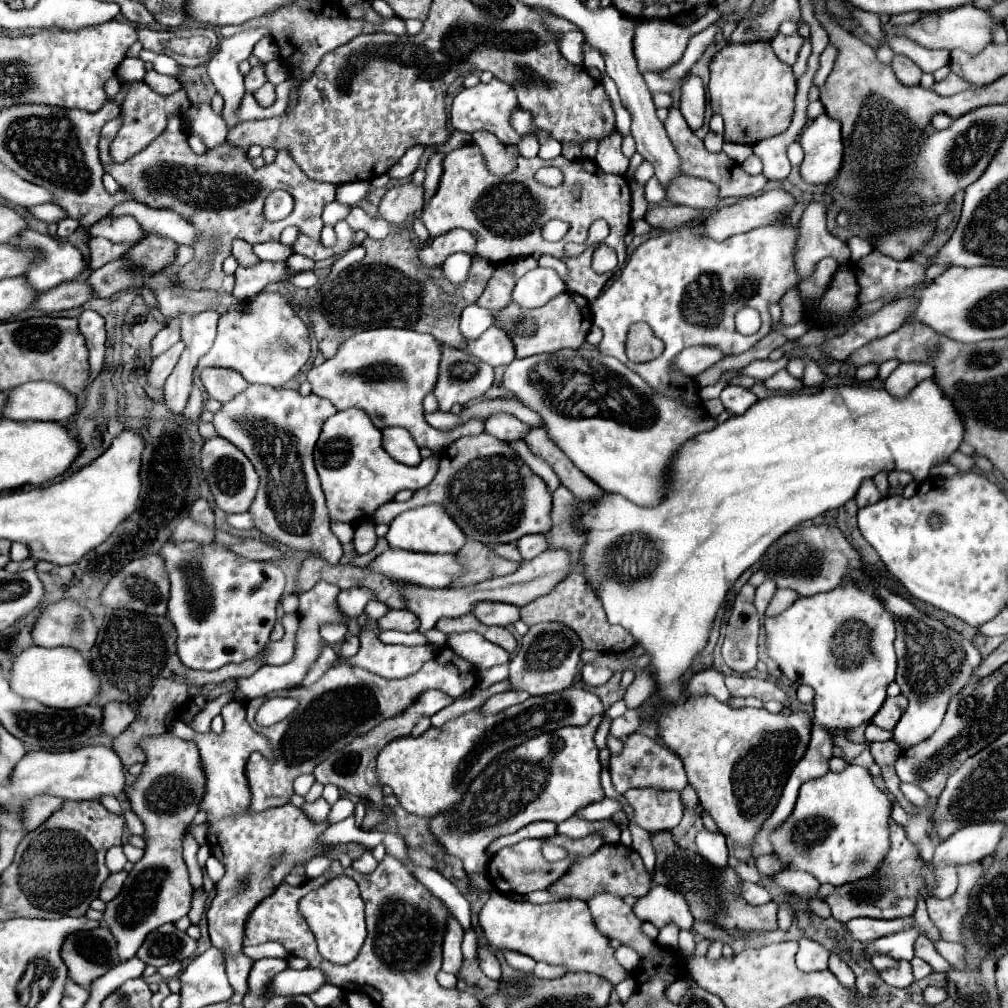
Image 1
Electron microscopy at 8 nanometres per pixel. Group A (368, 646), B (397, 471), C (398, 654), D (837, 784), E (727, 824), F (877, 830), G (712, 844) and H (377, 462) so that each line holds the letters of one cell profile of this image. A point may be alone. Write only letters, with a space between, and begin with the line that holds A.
A C
B H
D F
E
G

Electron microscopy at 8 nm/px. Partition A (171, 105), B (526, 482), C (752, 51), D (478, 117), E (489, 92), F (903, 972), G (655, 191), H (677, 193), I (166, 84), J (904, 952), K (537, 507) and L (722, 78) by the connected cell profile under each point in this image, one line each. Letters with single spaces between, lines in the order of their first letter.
A
B K
C L
D E
F
G
H
I
J

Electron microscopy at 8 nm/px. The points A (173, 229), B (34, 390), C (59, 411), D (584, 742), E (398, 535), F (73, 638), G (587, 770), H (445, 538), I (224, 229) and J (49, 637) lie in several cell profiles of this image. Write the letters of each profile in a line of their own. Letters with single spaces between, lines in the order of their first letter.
A
B C
D G
E H
F J
I

